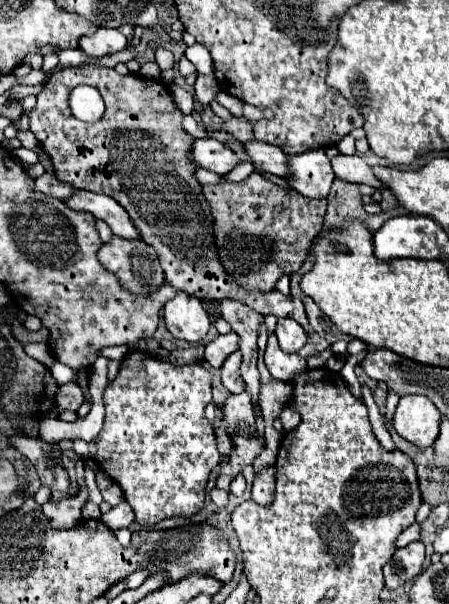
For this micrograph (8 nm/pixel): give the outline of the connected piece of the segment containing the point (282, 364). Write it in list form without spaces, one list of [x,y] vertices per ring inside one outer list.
[[[269,334],[267,350],[265,350],[265,366],[275,380],[289,382],[297,372],[307,370],[307,362],[299,354],[287,354],[279,348],[275,334]]]

